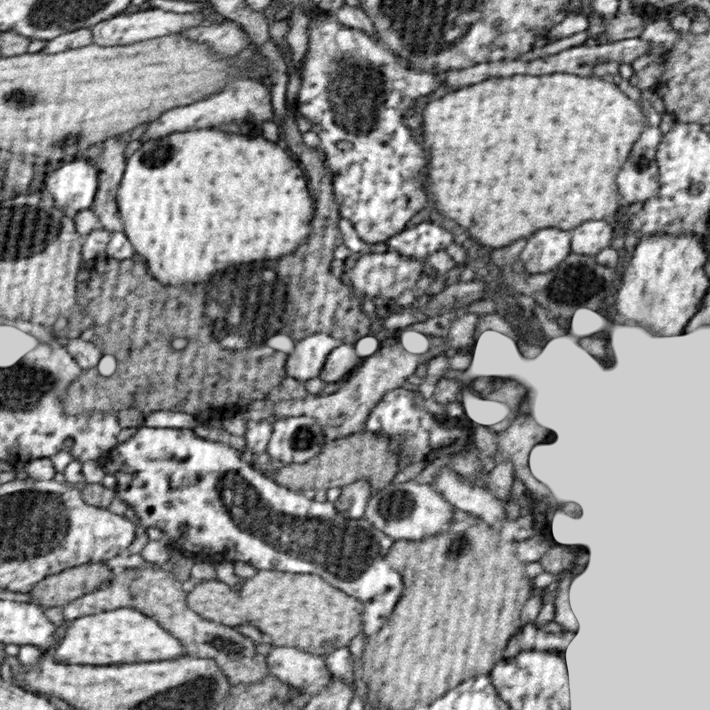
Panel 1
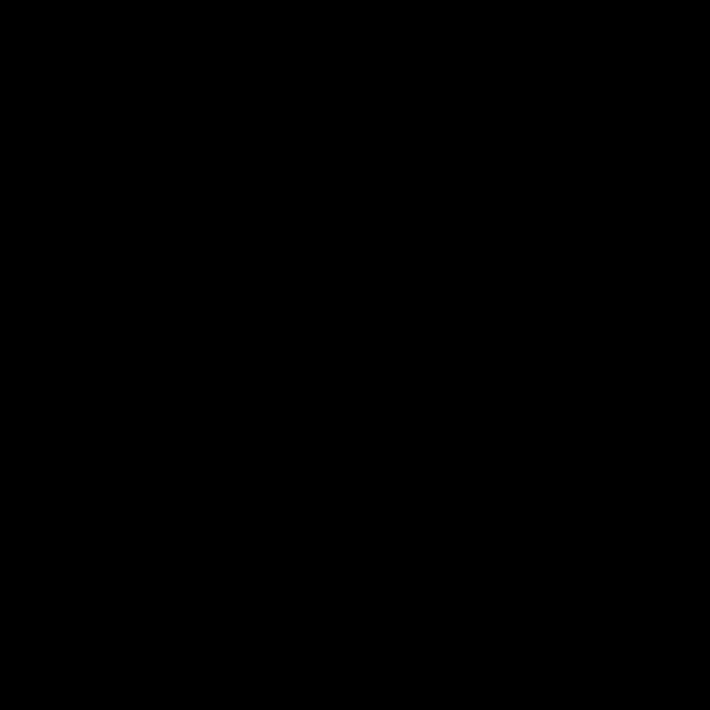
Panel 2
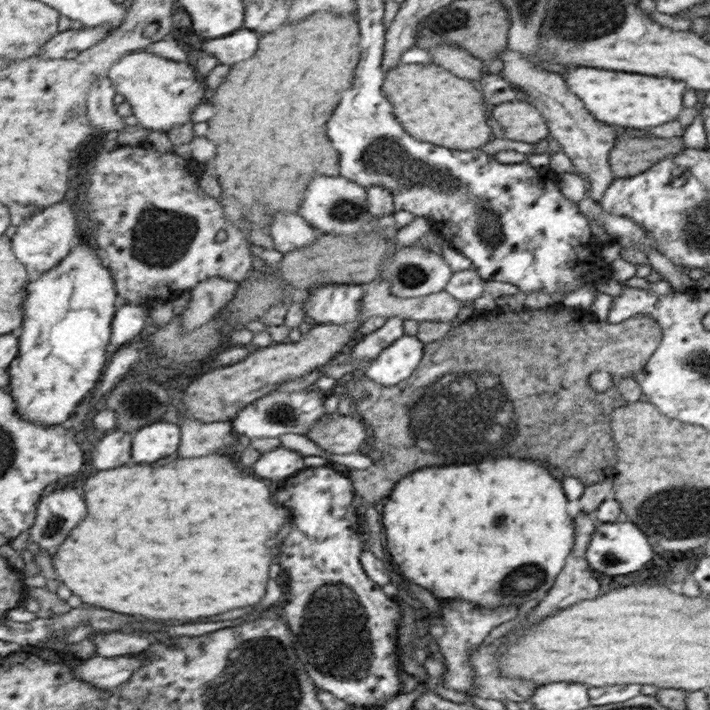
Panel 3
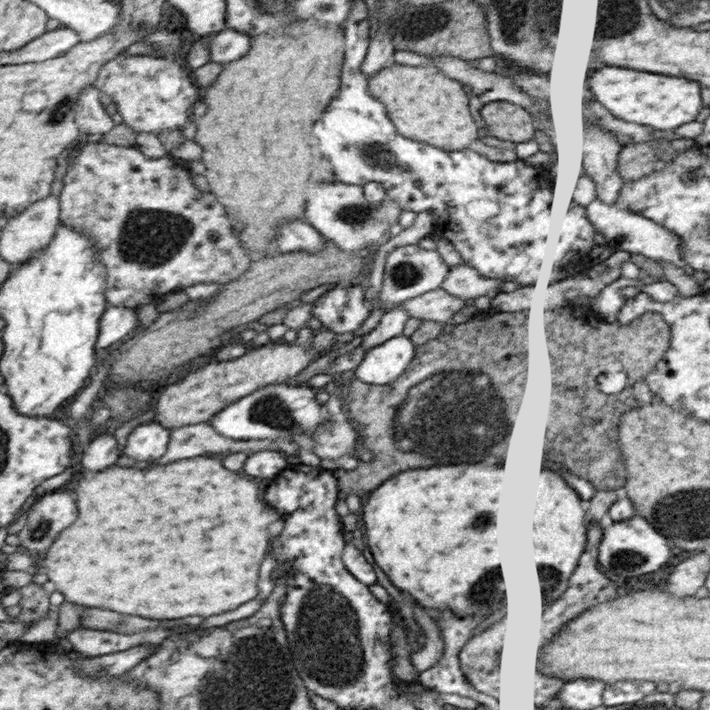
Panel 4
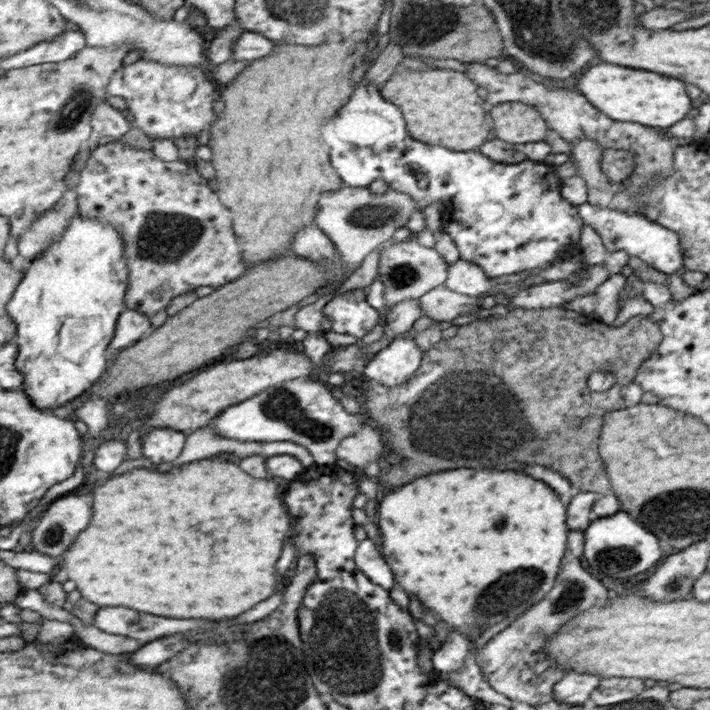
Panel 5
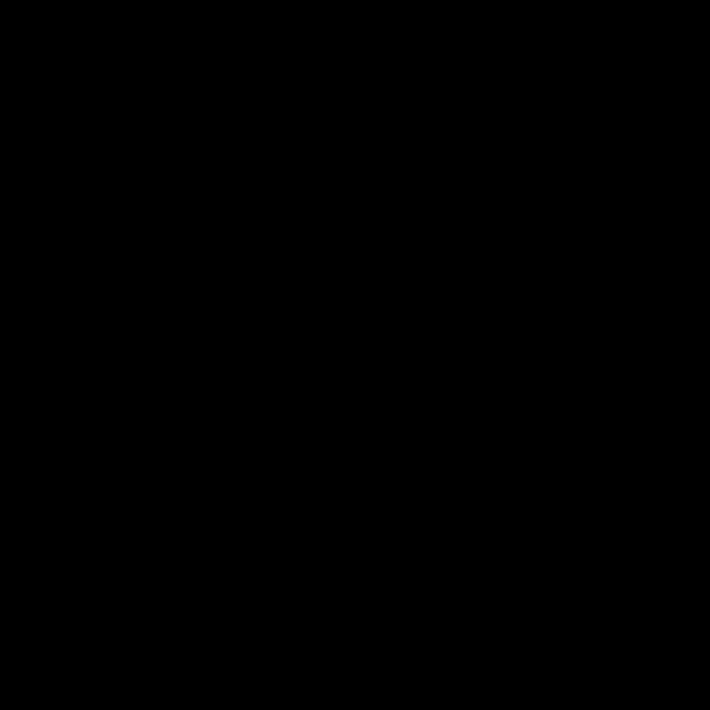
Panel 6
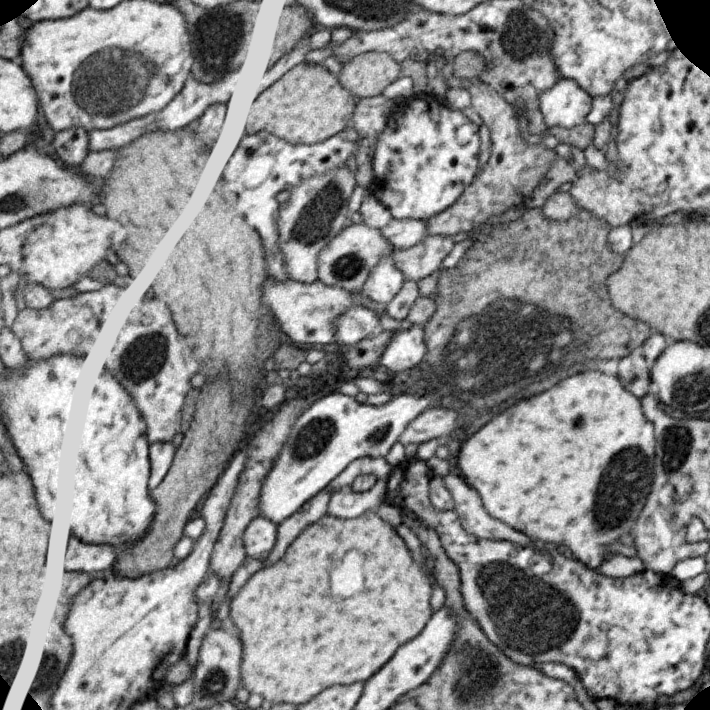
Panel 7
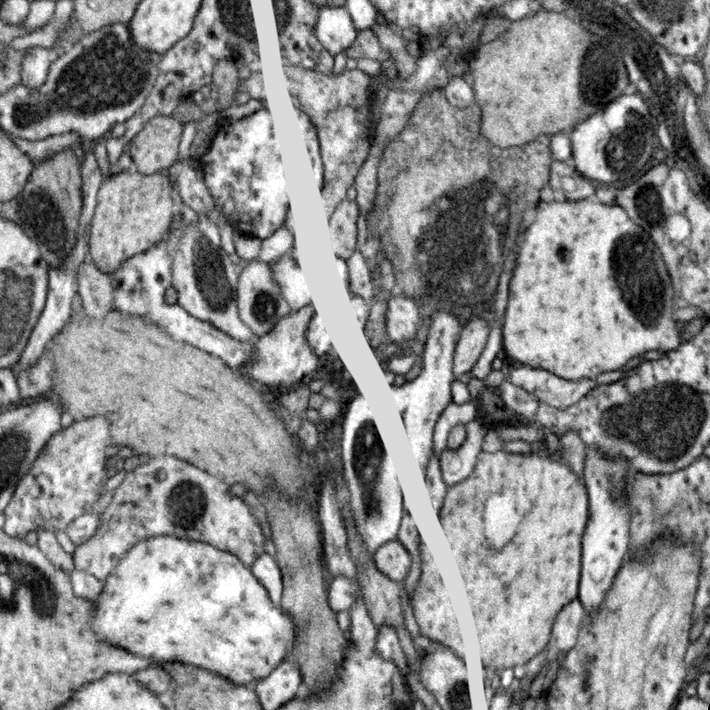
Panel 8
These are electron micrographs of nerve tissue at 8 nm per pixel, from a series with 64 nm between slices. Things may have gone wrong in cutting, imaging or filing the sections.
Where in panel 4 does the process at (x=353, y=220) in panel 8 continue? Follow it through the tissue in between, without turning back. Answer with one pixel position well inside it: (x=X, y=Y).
(x=435, y=306)

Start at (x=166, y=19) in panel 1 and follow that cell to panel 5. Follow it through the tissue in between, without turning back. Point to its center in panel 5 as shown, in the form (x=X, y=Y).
(x=575, y=688)

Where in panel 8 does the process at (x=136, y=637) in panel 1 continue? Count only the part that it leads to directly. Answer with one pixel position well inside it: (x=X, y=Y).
(x=167, y=12)

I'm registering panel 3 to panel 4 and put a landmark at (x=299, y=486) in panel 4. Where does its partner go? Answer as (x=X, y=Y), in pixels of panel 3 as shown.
(x=316, y=487)

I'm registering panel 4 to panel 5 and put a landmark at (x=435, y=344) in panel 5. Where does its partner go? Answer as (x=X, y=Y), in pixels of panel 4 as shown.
(x=428, y=344)

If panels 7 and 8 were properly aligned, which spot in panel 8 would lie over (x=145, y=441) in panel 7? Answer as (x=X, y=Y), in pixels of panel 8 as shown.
(x=243, y=567)

